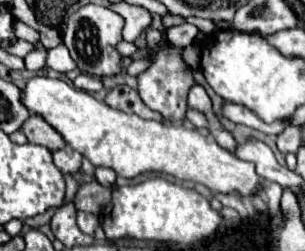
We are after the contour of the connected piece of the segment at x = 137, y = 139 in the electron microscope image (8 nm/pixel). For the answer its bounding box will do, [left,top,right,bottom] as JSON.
[22,76,268,214]

